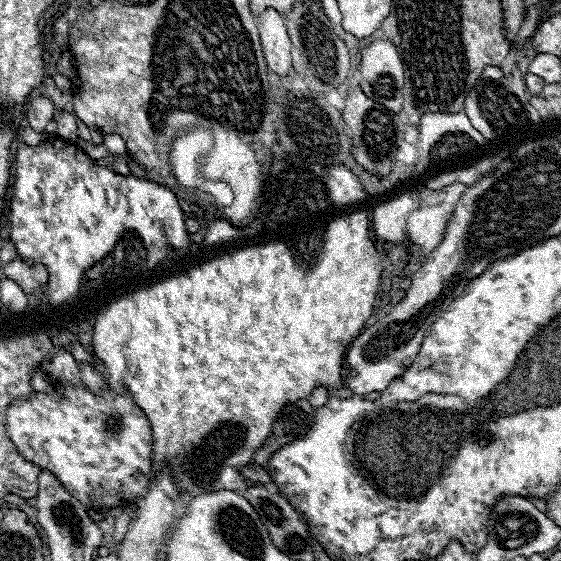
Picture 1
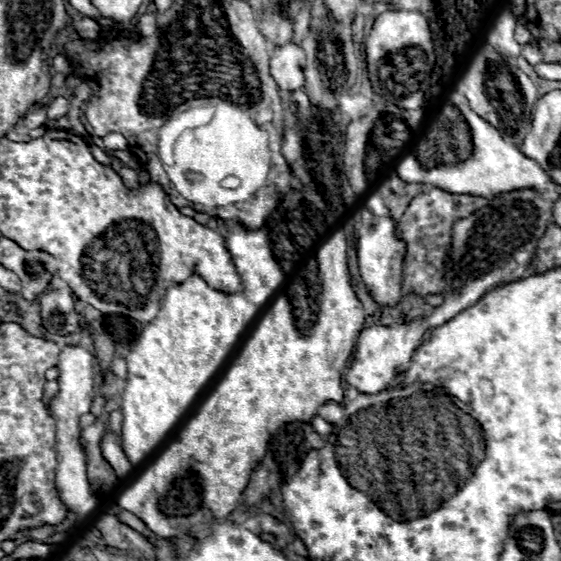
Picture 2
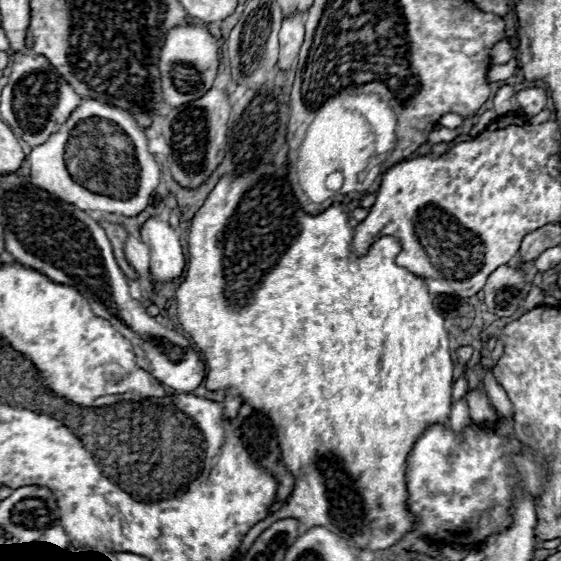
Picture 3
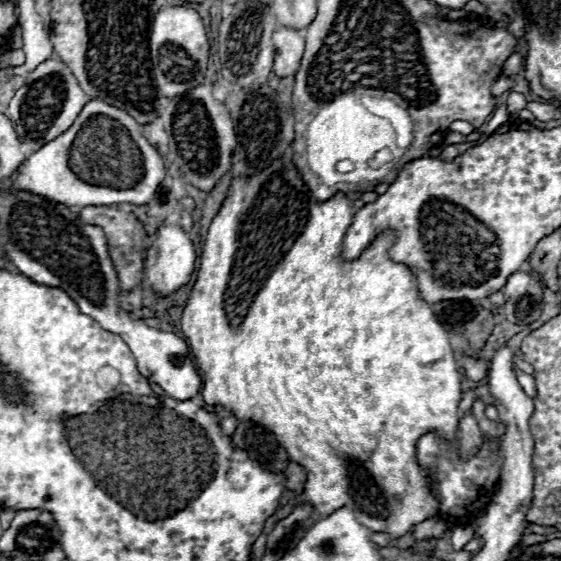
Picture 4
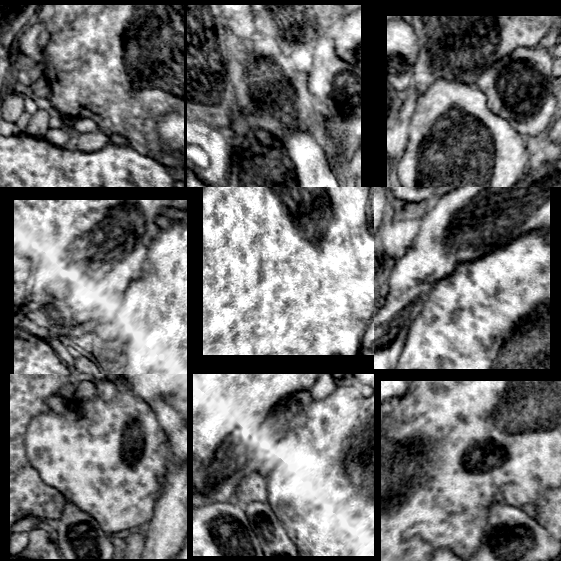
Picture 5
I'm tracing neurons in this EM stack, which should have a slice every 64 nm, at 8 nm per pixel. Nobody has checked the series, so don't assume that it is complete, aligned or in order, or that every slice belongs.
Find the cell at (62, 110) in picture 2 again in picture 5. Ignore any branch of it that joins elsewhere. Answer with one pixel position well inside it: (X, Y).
(39, 124)

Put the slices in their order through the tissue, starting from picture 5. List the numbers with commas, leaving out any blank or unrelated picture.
5, 1, 3, 4, 2

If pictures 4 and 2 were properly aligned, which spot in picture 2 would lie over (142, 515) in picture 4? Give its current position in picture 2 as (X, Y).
(415, 511)

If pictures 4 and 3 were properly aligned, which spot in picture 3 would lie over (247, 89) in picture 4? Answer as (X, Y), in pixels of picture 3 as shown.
(250, 99)

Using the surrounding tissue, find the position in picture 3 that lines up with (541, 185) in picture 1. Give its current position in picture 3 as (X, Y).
(19, 204)

